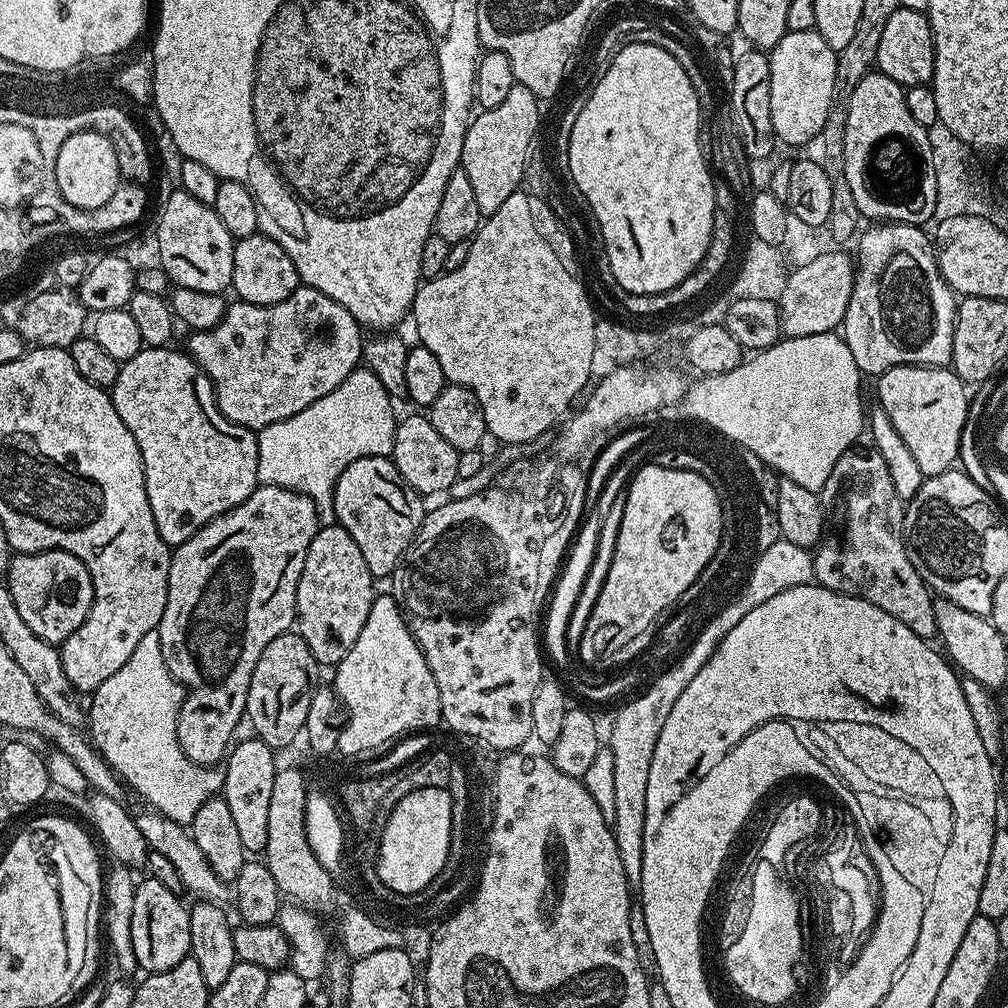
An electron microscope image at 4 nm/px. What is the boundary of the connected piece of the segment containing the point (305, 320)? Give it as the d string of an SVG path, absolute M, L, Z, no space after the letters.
M297 286L286 298L277 304L251 304L237 299L229 303L224 317L205 332L193 331L186 345L186 351L202 371L210 378L220 413L238 426L259 430L298 410L306 410L310 402L318 402L330 394L361 363L365 337L360 323L334 298L307 286Z

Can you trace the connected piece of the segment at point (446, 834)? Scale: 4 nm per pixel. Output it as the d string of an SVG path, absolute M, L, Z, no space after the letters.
M447 788L414 790L394 806L380 835L376 868L381 881L402 895L421 892L444 868L451 846L451 794Z

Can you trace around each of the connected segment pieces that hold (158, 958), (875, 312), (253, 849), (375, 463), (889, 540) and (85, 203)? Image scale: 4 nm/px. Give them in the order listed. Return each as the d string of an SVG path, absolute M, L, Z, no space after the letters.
M144 878L135 885L134 914L131 923L134 955L145 973L165 972L190 955L190 918L188 908L177 893L166 890L162 882Z
M881 223L879 226L868 227L865 227L863 231L859 233L858 239L855 241L855 244L857 244L854 256L858 261L858 267L856 268L856 285L850 294L850 306L846 306L846 314L844 315L844 323L842 325L842 335L846 346L850 346L850 354L854 354L854 362L858 362L861 373L868 375L869 372L872 378L879 378L883 372L890 370L894 366L921 364L927 368L942 368L951 365L958 296L953 292L951 286L943 280L943 276L939 272L939 266L936 264L936 250L933 241L923 232L920 226L915 224Z
M255 736L239 741L229 751L224 764L222 797L230 808L242 846L248 854L263 853L266 846L267 811L270 810L271 791L278 767L274 756L275 751L264 740Z
M367 456L350 462L334 486L336 523L358 542L358 550L362 550L374 578L391 577L400 565L426 515L424 504L425 497L409 486L387 456Z
M871 446L860 447L849 448L846 454L842 454L842 458L838 458L838 462L834 462L834 470L830 470L826 486L818 493L827 524L812 557L815 583L847 596L861 596L863 600L869 600L874 606L886 610L886 614L894 614L894 618L910 626L914 634L931 641L937 635L934 593L918 574L918 570L914 570L904 545L905 501L900 500L894 491L890 470L886 470L886 458L882 458L882 454L878 454Z
M103 132L75 133L63 142L54 160L54 166L56 166L55 191L66 202L82 210L90 211L111 205L114 190L122 182L118 154L114 154L114 146L105 138Z

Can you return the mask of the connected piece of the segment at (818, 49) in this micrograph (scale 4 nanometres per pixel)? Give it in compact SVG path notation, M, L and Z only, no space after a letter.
M814 30L789 32L770 50L770 118L781 145L803 146L822 130L834 94L834 70L838 53L826 46Z

